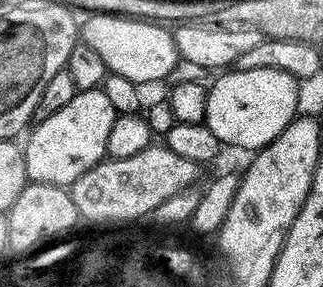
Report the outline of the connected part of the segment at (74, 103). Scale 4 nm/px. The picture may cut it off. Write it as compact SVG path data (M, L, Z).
M103 87L77 91L76 96L62 106L62 110L39 121L27 133L28 145L25 143L22 151L28 180L38 184L72 185L79 176L86 174L86 170L105 159L106 138L110 138L110 126L114 126L117 115Z

